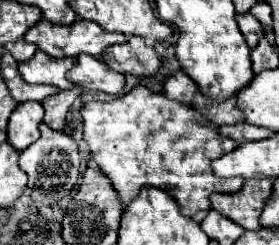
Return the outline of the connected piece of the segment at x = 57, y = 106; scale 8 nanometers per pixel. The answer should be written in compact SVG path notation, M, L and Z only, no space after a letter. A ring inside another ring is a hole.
M73 86L71 90L63 90L63 92L57 92L49 98L43 100L43 108L45 108L45 118L43 122L53 128L53 130L63 130L65 128L65 118L67 118L67 112L73 104L73 100L77 96L81 96L81 88L79 86Z

